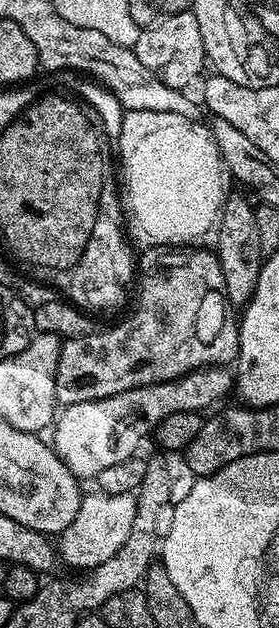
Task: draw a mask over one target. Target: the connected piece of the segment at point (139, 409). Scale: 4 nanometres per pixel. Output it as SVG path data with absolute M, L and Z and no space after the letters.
M211 366L209 368L189 371L181 378L171 379L169 382L154 383L153 386L139 386L135 391L117 393L108 399L99 399L95 403L78 403L72 407L62 408L61 414L54 420L54 430L63 431L63 444L58 444L57 450L64 465L74 473L76 479L86 481L94 480L109 465L117 465L124 457L136 450L139 438L147 432L152 434L160 421L177 412L205 411L205 408L221 400L234 388L234 376L224 366Z

